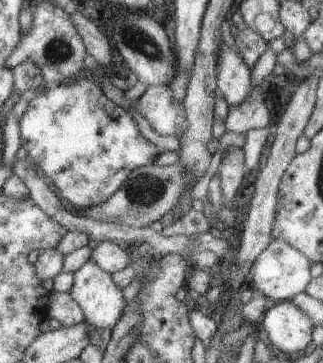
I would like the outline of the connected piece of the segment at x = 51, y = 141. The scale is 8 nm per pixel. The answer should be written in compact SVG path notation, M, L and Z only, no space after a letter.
M94 78L47 86L41 93L36 93L21 115L18 127L20 145L27 151L27 156L55 185L63 202L70 203L75 209L101 205L121 187L129 171L153 163L159 155L155 145L141 135L131 113L107 99Z

